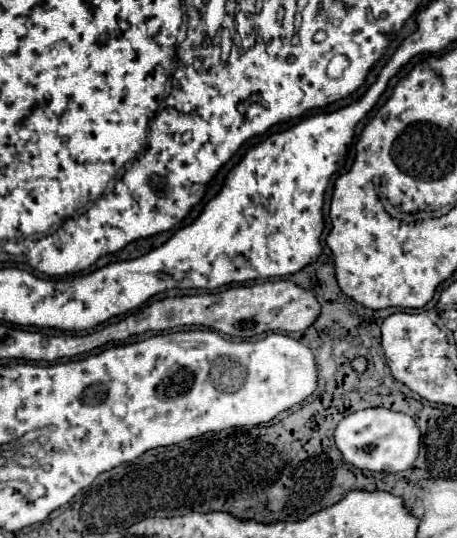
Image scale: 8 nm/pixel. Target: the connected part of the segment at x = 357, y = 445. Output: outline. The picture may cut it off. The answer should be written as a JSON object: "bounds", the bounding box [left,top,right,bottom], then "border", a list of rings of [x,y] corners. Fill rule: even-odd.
{"bounds":[335,409,421,473],"border":[[[363,409],[363,411],[355,411],[351,415],[347,415],[335,429],[335,445],[337,449],[343,453],[343,459],[359,469],[365,471],[387,471],[387,473],[397,473],[397,471],[405,471],[413,465],[413,461],[417,459],[419,447],[421,447],[421,431],[415,423],[413,417],[409,417],[407,413],[399,413],[399,411],[391,411],[391,409]]]}

